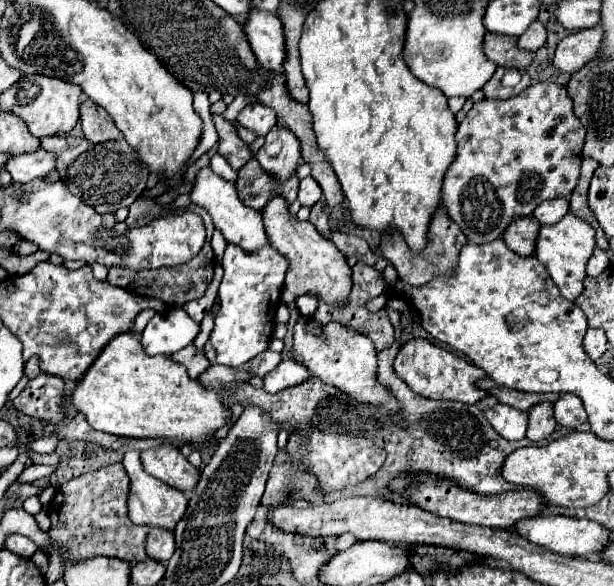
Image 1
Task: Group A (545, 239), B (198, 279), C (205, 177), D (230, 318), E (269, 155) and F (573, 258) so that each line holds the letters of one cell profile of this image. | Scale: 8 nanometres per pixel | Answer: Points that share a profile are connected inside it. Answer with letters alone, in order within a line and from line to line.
A F
B
C
D
E

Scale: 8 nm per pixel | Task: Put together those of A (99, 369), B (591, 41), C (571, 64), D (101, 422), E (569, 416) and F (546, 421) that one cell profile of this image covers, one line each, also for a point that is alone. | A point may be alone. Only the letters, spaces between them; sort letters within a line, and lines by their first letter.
A D
B C
E
F

